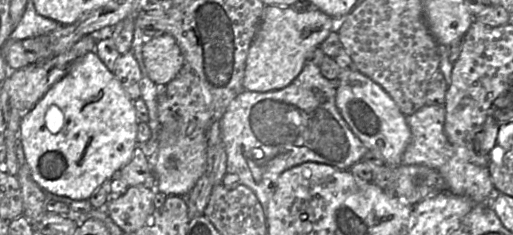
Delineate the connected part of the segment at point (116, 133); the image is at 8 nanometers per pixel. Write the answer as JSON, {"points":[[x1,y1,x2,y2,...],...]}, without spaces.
{"points":[[95,51,88,52,62,79,57,81,43,97,21,118,20,137,25,154,26,161,30,167,31,175,34,181,44,190,55,195,65,196,73,200,88,200,93,192,101,184,109,179,116,171,119,171,132,158,133,151,136,148,138,118,133,100,128,97,122,88,120,82,102,62]]}

